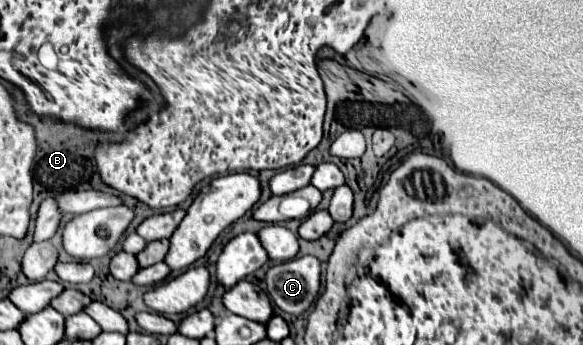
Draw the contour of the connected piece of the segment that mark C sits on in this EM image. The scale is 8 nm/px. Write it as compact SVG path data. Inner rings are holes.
M306 255L272 267L266 273L266 291L286 313L304 313L320 293L320 261Z

